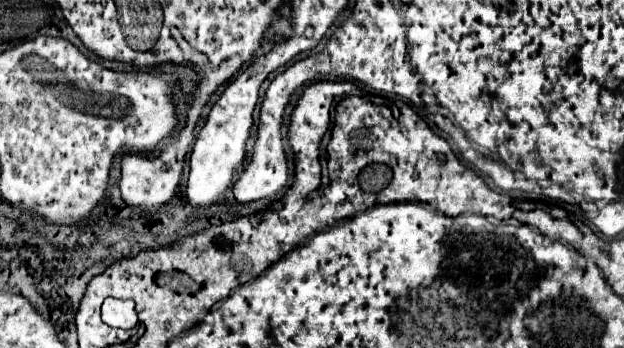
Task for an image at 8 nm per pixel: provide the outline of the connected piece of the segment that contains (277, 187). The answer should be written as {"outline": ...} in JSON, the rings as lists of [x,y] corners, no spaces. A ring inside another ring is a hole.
{"outline":[[[286,69],[284,73],[280,73],[262,103],[262,111],[260,111],[260,129],[258,129],[258,141],[254,145],[254,157],[252,163],[246,167],[246,171],[242,173],[242,177],[236,181],[234,185],[234,197],[240,203],[250,203],[250,201],[258,201],[258,199],[266,199],[266,197],[274,197],[276,193],[280,193],[286,183],[288,183],[288,157],[284,151],[284,143],[282,143],[282,115],[284,109],[290,101],[290,95],[304,83],[300,83],[300,75],[296,75],[294,69]],[[280,93],[284,97],[280,97]]]}

